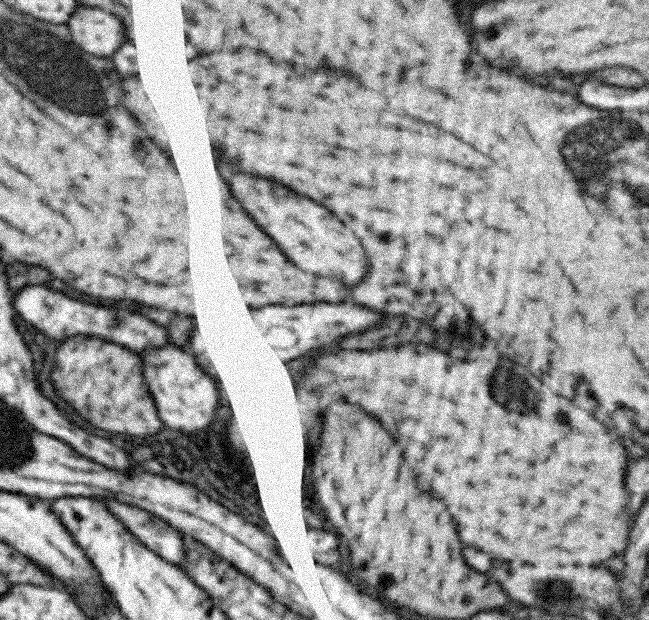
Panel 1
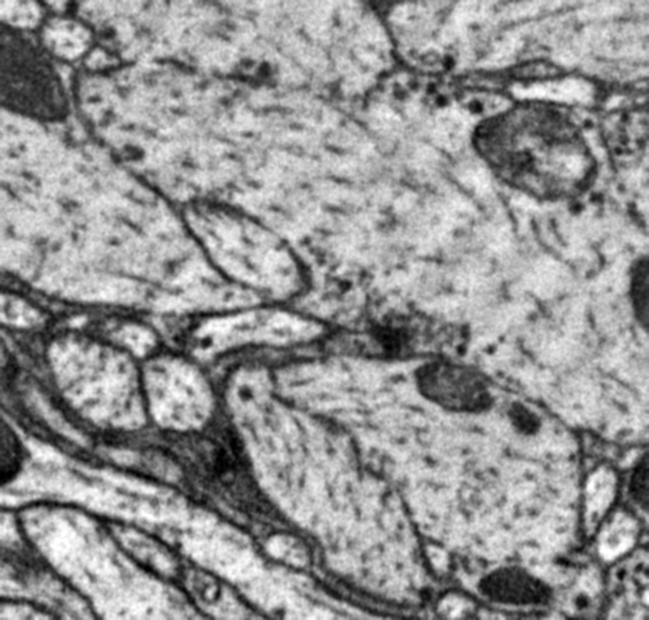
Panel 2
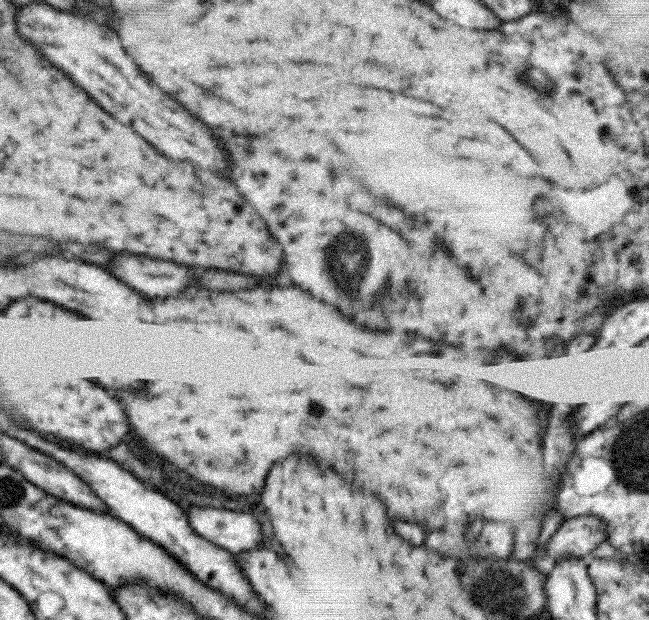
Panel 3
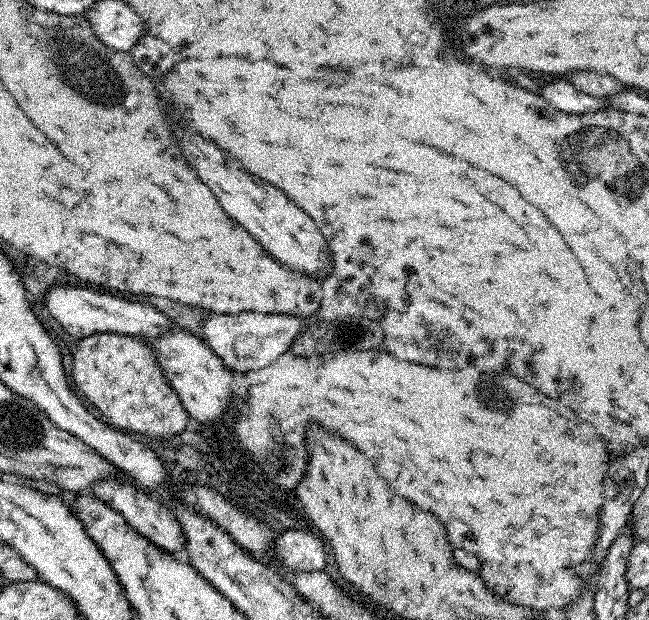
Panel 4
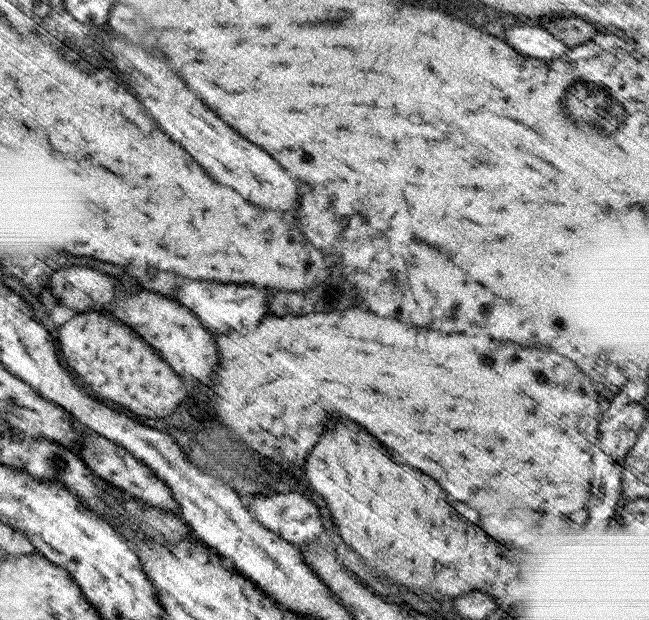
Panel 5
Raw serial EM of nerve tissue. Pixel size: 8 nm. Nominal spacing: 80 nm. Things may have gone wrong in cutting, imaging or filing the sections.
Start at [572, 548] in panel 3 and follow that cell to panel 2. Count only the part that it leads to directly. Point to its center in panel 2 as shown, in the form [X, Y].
[619, 533]

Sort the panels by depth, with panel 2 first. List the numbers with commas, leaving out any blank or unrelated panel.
2, 1, 4, 5, 3

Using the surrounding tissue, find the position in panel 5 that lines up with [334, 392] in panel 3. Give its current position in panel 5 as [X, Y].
[385, 389]

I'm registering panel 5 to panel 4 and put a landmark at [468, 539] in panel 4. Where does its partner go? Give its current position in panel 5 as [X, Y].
[471, 494]

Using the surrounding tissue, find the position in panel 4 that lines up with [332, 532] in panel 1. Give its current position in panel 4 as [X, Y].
[322, 534]

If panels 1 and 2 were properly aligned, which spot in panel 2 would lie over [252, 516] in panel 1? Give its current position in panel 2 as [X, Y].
[233, 514]

